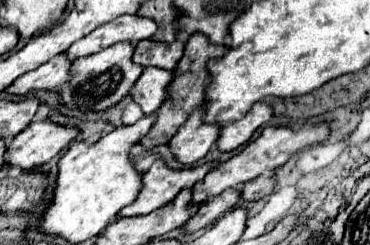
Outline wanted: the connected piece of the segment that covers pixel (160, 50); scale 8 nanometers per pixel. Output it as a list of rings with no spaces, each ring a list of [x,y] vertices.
[[[153,40],[137,42],[133,62],[141,66],[157,66],[157,68],[173,70],[183,56],[183,46],[185,44],[181,40],[177,42],[153,42]]]

